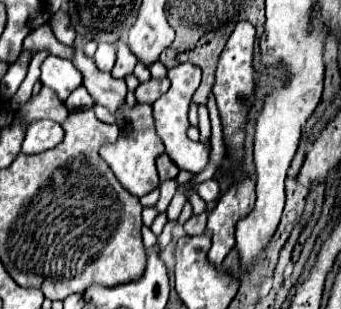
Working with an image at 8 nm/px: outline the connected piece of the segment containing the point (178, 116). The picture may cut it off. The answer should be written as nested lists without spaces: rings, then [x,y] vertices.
[[[185,62],[172,67],[172,69],[168,69],[168,79],[172,81],[172,87],[168,89],[166,95],[162,95],[152,105],[154,113],[156,113],[156,125],[162,123],[162,141],[165,146],[165,152],[180,170],[190,171],[190,173],[200,173],[208,165],[208,161],[210,161],[210,147],[202,145],[200,141],[192,141],[186,135],[188,125],[190,125],[188,123],[188,109],[190,109],[192,95],[194,95],[194,91],[200,85],[200,75],[196,75],[194,65]]]

